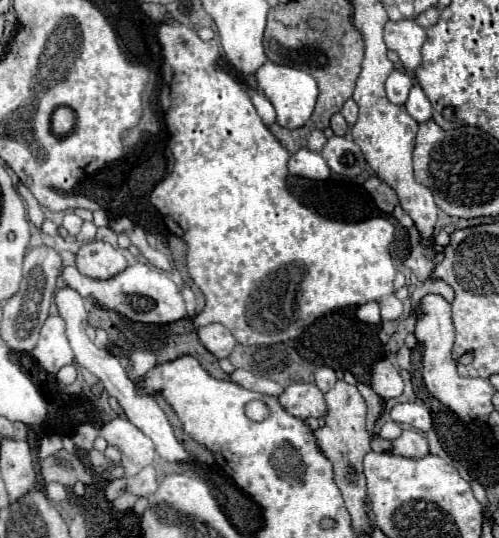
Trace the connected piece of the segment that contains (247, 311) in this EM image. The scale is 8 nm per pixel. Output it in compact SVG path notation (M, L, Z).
M161 24L159 28L159 40L162 45L162 71L163 88L161 88L161 108L165 114L165 124L167 124L167 134L169 134L169 148L173 150L175 156L175 166L173 172L161 180L155 190L151 192L151 204L161 212L167 228L177 234L179 238L185 240L187 244L187 270L195 284L201 288L205 294L205 310L195 318L195 326L207 326L209 322L219 322L231 330L235 340L243 346L261 346L261 344L279 344L291 338L299 338L303 330L313 324L319 316L345 308L345 306L361 306L365 302L379 302L381 304L381 318L383 320L395 321L403 312L403 303L395 298L393 292L393 278L397 274L393 260L389 256L389 244L393 242L395 228L387 218L371 218L365 222L337 222L331 218L321 216L315 210L303 206L287 188L287 160L289 152L285 146L269 132L269 128L263 124L259 114L255 112L243 82L235 80L227 70L217 68L217 58L219 58L219 46L215 40L203 42L195 30L183 26L183 24Z

